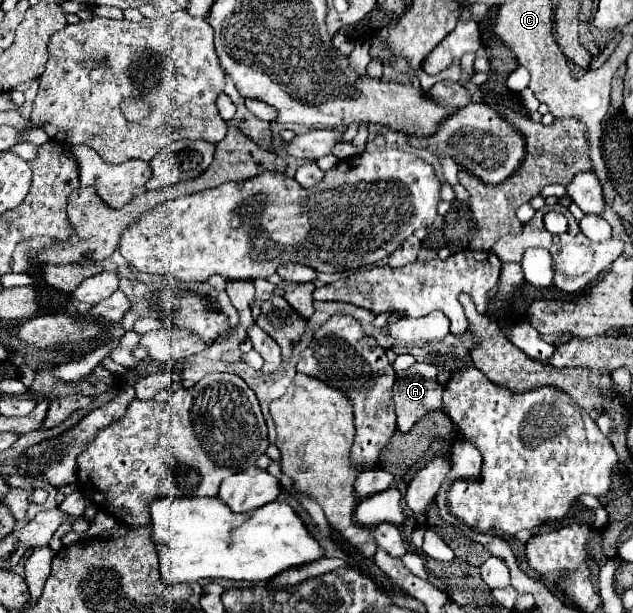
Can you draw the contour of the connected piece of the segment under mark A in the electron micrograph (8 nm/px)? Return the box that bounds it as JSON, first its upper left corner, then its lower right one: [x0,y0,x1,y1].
[393,362,443,432]

